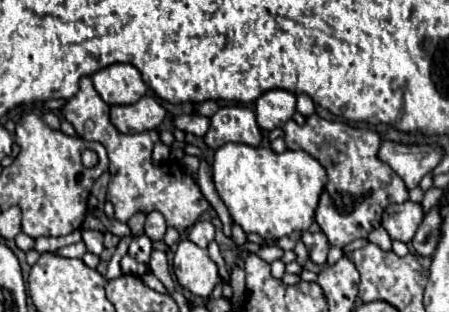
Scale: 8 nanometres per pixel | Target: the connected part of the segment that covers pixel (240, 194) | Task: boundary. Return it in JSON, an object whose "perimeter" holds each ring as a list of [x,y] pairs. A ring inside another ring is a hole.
{"perimeter":[[[226,143],[214,153],[212,161],[214,185],[230,211],[234,223],[238,223],[246,233],[258,233],[266,239],[280,239],[292,231],[306,231],[314,223],[314,209],[318,205],[318,193],[326,185],[326,171],[314,157],[302,151],[274,153],[266,147],[250,147],[244,143]]]}

